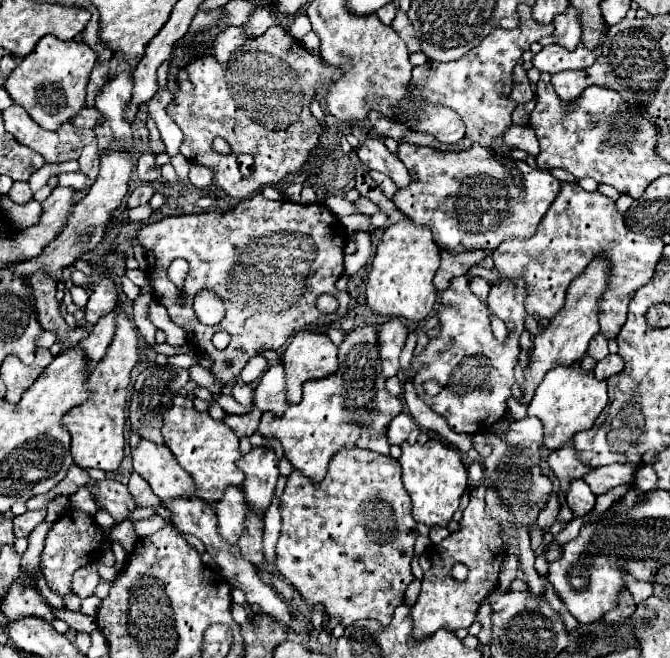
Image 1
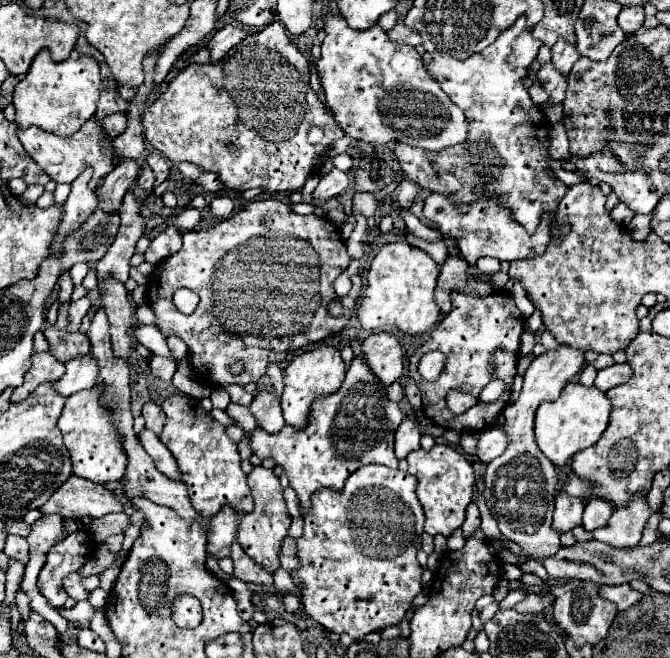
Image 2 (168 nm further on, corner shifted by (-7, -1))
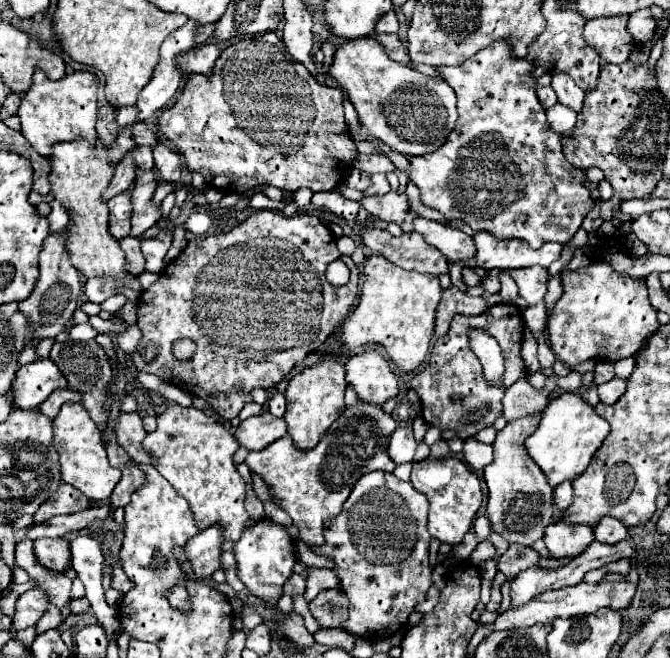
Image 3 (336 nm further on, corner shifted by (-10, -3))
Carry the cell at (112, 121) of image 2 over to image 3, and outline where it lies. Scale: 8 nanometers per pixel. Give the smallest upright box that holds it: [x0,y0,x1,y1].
[131,121,157,147]

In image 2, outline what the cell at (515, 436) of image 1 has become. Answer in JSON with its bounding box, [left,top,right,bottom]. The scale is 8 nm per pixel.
[476,429,508,463]

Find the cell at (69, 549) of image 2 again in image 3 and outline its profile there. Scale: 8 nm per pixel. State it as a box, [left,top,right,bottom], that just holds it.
[13,587,51,629]

